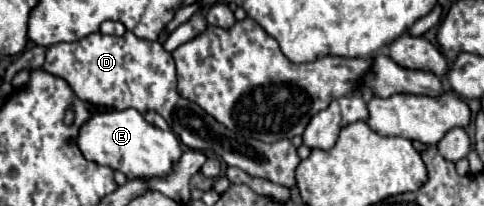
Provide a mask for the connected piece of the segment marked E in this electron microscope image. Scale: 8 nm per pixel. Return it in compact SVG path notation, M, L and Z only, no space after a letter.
M137 109L95 113L79 131L77 145L89 161L119 169L127 179L165 179L173 173L173 165L181 159L181 141L173 131L161 131L149 125Z

